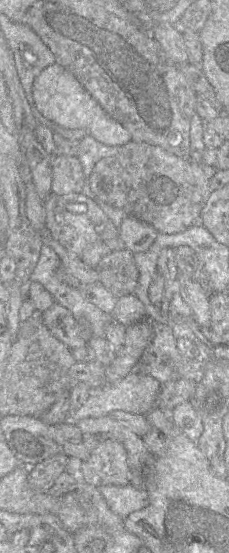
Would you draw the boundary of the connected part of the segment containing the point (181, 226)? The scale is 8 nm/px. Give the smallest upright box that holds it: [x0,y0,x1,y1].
[89,140,212,234]

